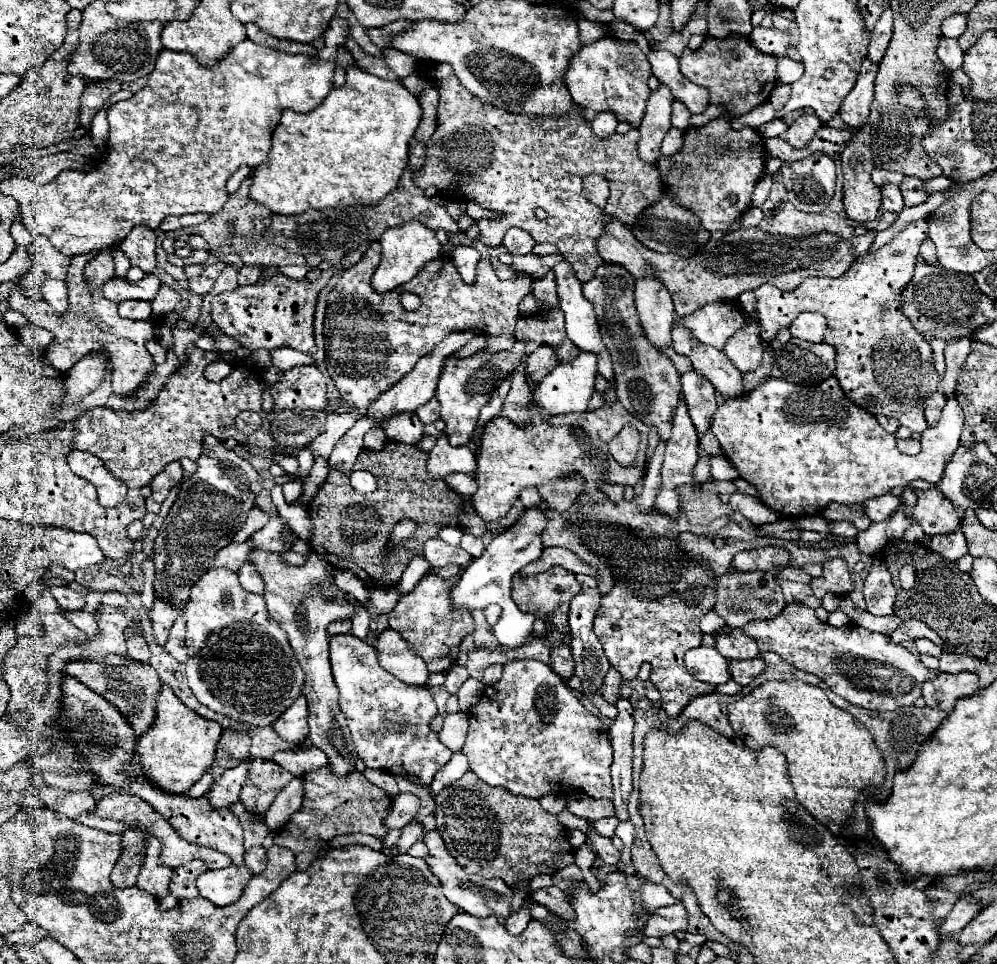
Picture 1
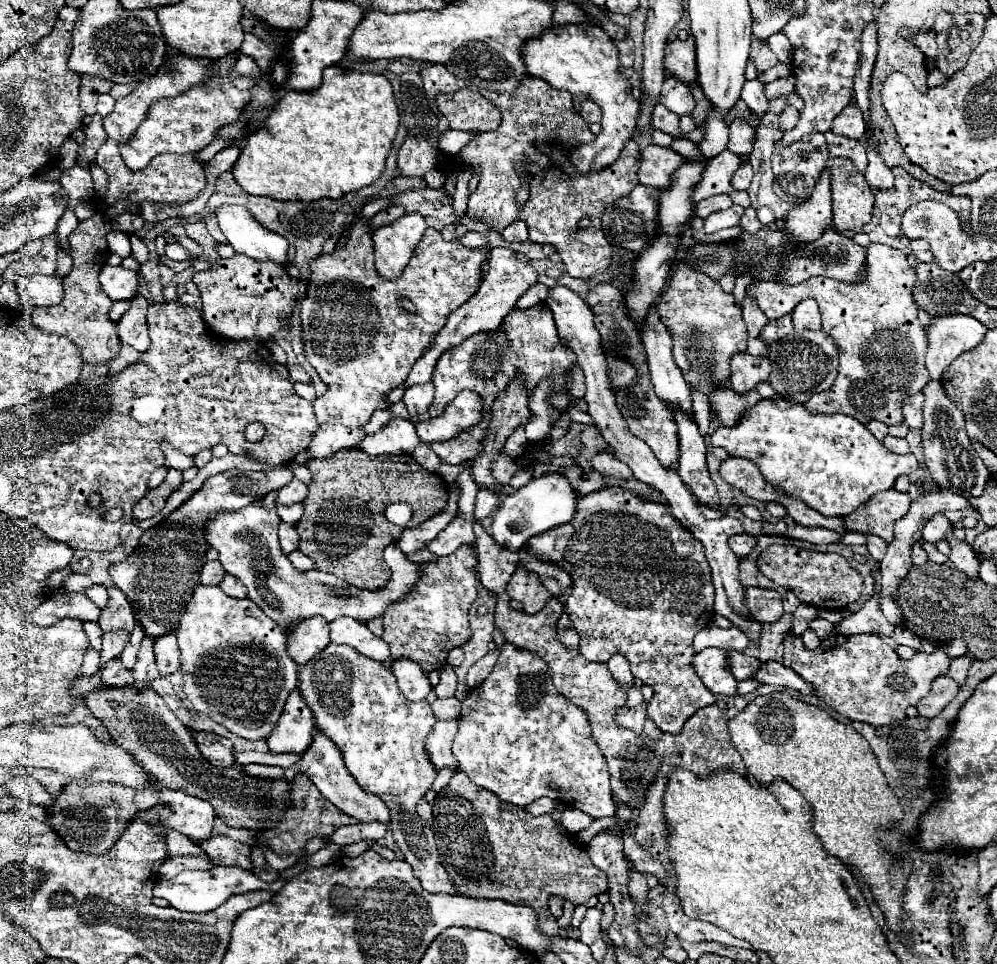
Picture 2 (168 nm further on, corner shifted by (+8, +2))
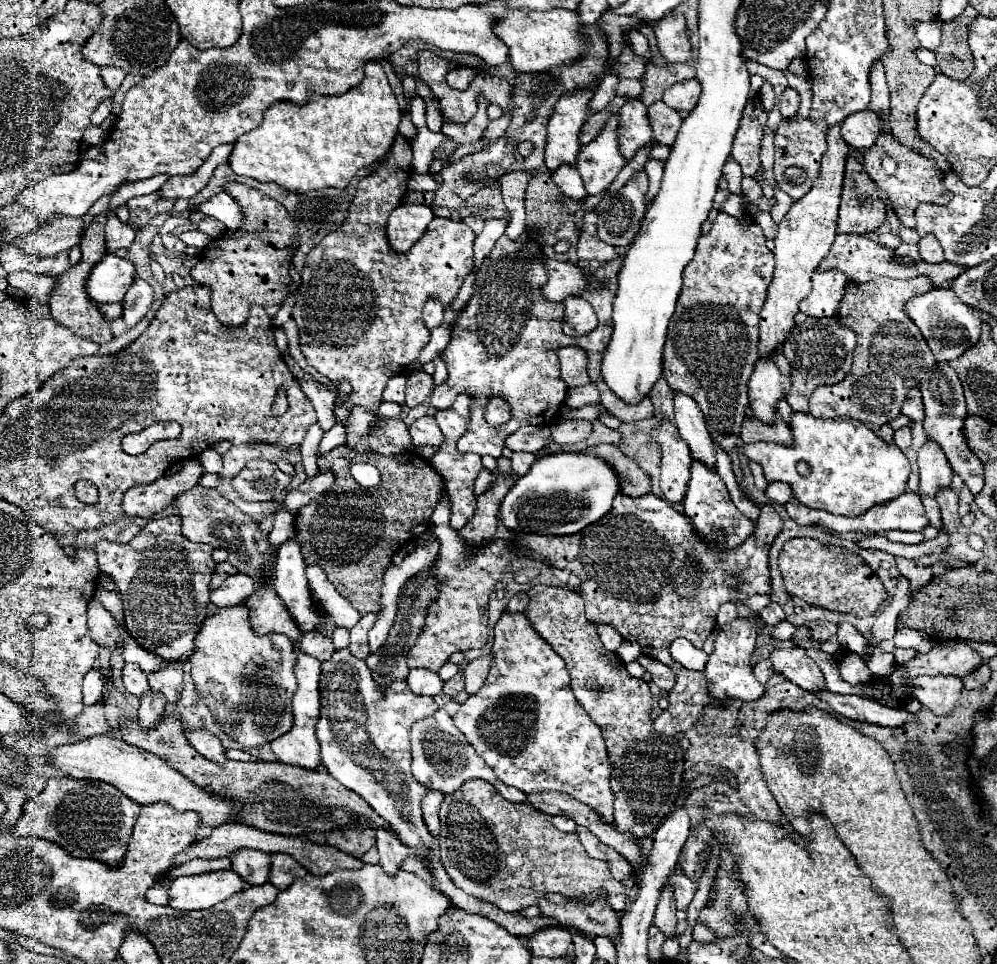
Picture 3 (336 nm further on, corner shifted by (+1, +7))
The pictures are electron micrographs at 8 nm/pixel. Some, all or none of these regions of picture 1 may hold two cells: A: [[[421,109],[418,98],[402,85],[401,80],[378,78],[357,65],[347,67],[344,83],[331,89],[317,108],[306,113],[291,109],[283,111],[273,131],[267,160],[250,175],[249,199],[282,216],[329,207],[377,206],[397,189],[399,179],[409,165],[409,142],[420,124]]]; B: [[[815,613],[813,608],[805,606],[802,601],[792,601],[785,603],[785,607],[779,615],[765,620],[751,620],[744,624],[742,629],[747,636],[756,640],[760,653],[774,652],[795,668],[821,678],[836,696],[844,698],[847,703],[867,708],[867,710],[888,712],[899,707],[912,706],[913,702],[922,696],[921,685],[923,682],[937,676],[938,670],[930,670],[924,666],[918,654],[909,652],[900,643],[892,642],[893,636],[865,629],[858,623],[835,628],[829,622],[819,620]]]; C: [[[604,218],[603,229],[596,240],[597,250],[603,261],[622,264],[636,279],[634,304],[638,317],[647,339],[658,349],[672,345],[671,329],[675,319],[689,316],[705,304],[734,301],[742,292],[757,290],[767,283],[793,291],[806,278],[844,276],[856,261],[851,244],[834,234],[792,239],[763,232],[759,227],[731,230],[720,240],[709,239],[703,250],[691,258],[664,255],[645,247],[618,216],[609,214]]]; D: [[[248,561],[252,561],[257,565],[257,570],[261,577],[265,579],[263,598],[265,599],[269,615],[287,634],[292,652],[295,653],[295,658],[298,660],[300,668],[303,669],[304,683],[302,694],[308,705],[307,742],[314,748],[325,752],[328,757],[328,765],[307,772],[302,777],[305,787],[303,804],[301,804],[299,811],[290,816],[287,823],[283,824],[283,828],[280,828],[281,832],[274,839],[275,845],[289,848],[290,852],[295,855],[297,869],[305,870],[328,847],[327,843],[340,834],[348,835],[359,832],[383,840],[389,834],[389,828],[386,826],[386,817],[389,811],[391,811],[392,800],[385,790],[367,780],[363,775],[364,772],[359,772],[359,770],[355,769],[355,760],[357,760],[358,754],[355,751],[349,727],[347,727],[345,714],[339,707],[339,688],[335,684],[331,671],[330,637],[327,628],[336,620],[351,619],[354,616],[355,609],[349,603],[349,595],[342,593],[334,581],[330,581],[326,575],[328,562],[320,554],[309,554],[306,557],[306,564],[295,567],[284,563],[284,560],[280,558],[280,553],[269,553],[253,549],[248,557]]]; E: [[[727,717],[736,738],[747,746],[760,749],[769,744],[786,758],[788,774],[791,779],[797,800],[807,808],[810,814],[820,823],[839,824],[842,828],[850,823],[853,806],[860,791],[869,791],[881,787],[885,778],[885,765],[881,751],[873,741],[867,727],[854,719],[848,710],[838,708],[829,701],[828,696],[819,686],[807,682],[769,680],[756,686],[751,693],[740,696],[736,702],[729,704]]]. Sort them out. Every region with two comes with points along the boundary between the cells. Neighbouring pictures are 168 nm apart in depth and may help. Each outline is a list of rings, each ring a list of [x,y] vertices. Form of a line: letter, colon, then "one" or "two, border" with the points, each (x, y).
A: one
B: one
C: two, border (636, 279), (647, 274), (653, 274), (658, 277), (670, 294), (674, 312), (678, 316)
D: two, border (328, 765), (339, 776), (344, 775), (352, 768), (354, 769)
E: one

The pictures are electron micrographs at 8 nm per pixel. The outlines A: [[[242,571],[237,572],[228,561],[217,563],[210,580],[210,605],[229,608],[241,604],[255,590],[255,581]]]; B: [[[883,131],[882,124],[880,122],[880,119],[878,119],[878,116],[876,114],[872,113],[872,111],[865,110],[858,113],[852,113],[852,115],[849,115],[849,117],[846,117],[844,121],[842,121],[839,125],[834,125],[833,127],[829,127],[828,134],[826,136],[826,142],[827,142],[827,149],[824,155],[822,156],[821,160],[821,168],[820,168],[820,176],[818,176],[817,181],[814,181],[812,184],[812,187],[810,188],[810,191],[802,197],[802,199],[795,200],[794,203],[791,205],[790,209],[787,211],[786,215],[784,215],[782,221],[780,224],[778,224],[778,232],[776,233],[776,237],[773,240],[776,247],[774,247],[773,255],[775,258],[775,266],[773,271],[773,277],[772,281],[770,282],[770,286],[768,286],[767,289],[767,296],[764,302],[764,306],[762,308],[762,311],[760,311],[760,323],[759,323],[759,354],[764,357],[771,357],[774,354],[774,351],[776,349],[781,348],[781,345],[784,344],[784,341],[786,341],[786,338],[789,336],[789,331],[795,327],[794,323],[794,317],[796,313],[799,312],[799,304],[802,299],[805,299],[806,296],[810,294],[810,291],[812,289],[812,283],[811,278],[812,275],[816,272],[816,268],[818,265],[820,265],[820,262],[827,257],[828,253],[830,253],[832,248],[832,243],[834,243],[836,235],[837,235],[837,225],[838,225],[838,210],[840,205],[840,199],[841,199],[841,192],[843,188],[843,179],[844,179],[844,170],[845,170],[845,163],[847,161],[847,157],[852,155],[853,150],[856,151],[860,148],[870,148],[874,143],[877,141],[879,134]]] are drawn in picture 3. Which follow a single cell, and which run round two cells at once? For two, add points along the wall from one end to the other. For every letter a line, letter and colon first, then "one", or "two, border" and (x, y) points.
A: two, border (236, 572), (223, 581), (211, 590)
B: two, border (841, 124), (841, 136), (852, 150)

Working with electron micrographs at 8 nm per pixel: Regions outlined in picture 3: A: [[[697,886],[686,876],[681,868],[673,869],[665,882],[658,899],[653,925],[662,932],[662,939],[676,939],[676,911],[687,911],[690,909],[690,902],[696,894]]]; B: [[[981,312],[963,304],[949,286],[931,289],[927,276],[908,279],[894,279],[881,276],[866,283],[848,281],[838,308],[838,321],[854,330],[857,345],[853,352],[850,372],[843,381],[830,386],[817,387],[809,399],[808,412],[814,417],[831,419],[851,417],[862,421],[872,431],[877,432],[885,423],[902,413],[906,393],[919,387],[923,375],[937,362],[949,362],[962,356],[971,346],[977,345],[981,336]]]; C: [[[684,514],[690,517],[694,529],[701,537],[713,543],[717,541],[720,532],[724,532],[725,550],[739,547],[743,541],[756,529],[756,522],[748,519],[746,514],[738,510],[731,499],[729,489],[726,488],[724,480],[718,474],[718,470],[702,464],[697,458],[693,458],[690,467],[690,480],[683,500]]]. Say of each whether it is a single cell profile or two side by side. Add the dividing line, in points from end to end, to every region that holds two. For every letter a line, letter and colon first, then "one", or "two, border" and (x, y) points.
A: two, border (664, 886), (671, 890), (677, 909)
B: two, border (931, 289), (912, 297), (904, 308), (906, 315), (919, 329), (936, 362)
C: one

